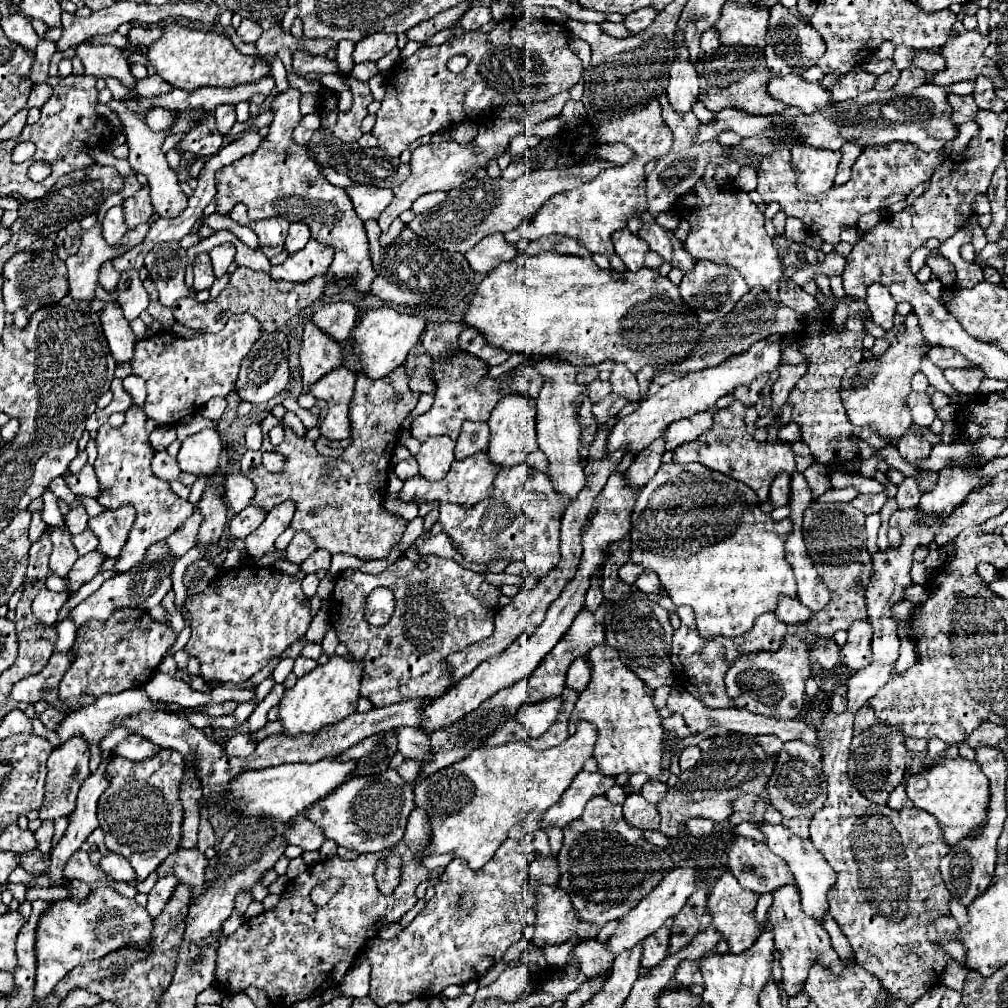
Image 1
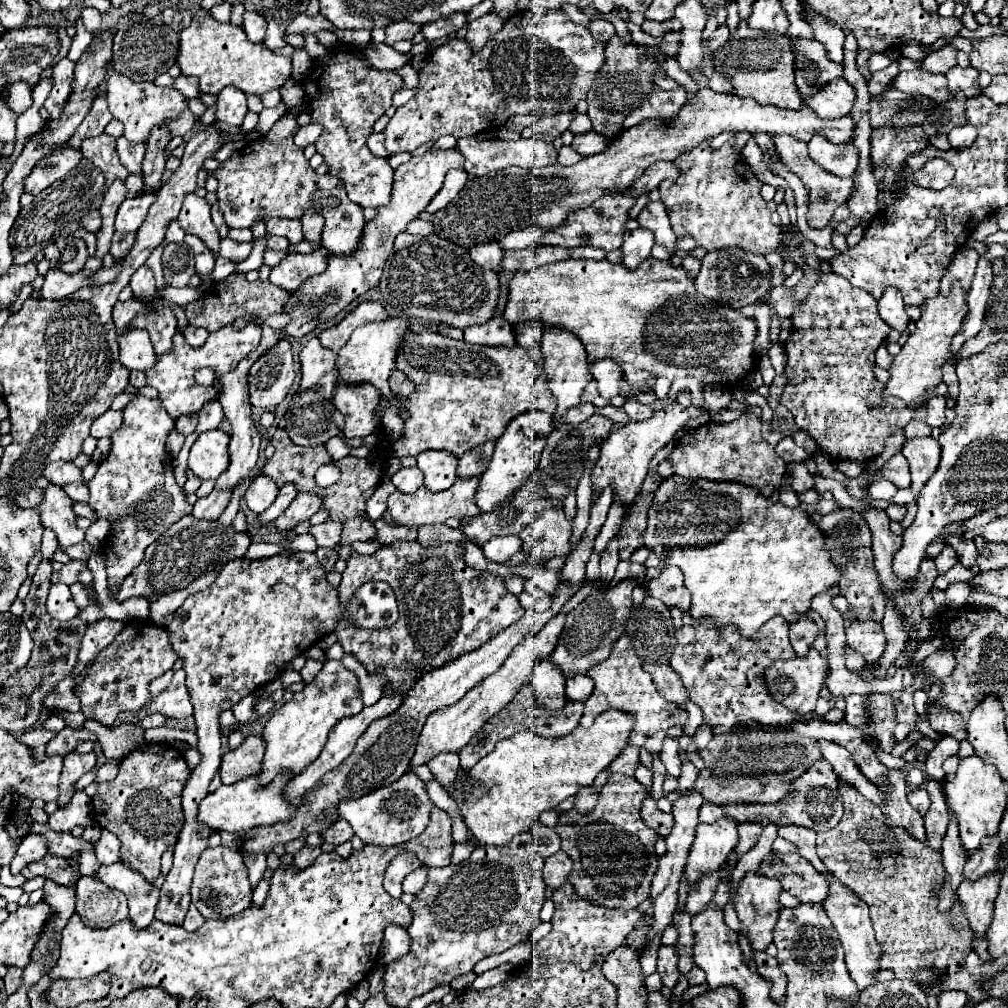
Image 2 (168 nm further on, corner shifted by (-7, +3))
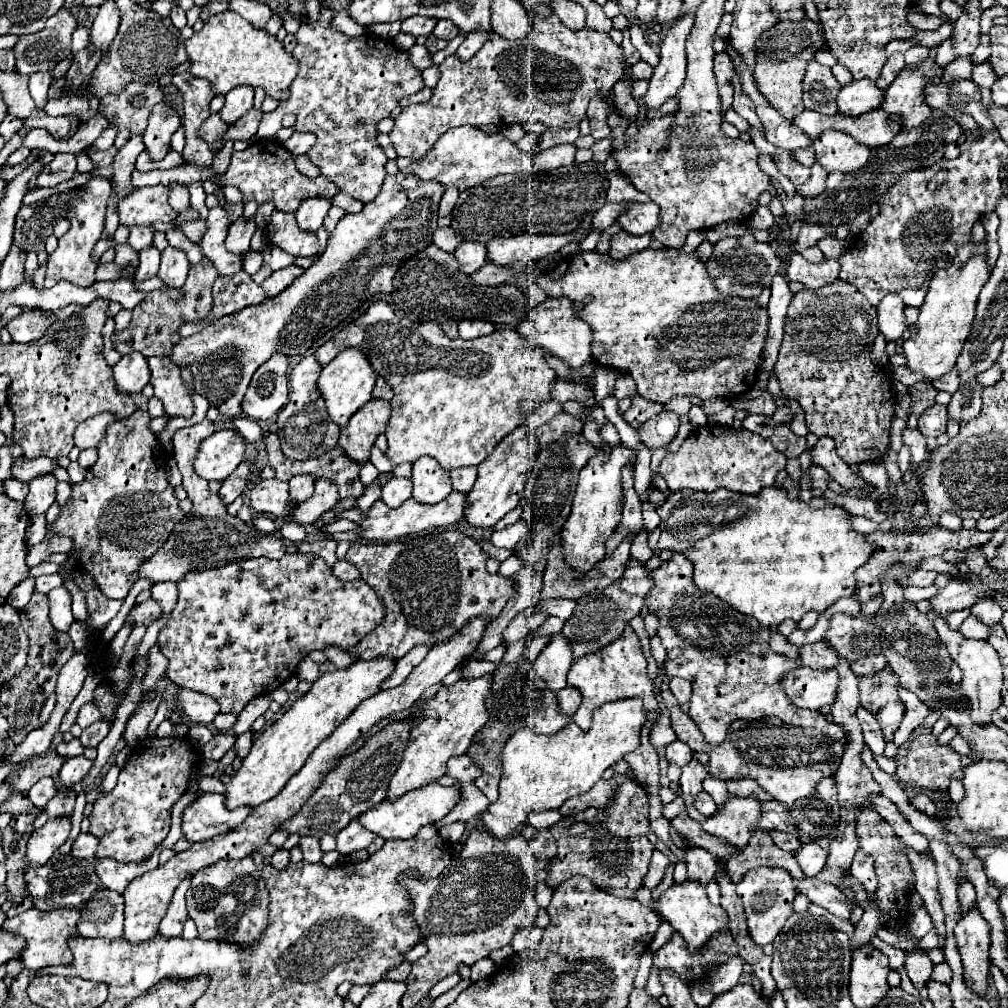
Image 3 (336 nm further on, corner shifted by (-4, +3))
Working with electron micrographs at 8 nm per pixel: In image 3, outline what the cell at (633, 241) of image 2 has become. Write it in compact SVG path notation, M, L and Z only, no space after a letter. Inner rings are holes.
M619 231L617 235L611 237L611 247L609 247L609 257L613 259L625 259L633 253L639 253L647 249L651 243L651 235L631 235L627 231Z

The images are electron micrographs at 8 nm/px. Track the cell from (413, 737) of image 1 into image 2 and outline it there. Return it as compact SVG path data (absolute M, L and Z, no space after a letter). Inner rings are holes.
M438 753L436 757L432 757L426 763L434 775L436 781L440 781L446 789L452 783L452 779L456 777L456 771L460 769L460 761L458 761L458 753Z

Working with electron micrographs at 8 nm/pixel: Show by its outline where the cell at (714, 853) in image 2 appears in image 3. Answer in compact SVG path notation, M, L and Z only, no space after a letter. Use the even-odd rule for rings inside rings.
M755 795L751 797L729 797L715 811L713 819L705 821L702 827L715 837L731 841L731 845L743 849L751 835L759 829L757 821L761 817L761 803Z

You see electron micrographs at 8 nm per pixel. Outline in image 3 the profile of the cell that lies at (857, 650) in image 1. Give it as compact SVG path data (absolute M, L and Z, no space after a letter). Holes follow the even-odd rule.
M845 613L831 615L829 629L823 641L847 661L881 653L881 643L875 635L875 625L863 621L861 617L851 617Z

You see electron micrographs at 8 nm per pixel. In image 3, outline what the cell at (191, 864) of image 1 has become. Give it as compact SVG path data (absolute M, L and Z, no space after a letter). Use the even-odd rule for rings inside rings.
M251 857L225 861L199 871L187 889L187 911L197 925L199 939L215 939L237 947L251 947L269 925L269 891Z

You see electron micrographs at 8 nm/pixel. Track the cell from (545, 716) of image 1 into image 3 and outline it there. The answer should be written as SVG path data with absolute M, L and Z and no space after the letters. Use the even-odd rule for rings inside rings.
M551 635L551 641L543 647L535 661L535 671L541 675L541 679L547 681L551 691L559 691L567 687L567 673L573 665L573 651L571 643L561 635Z

